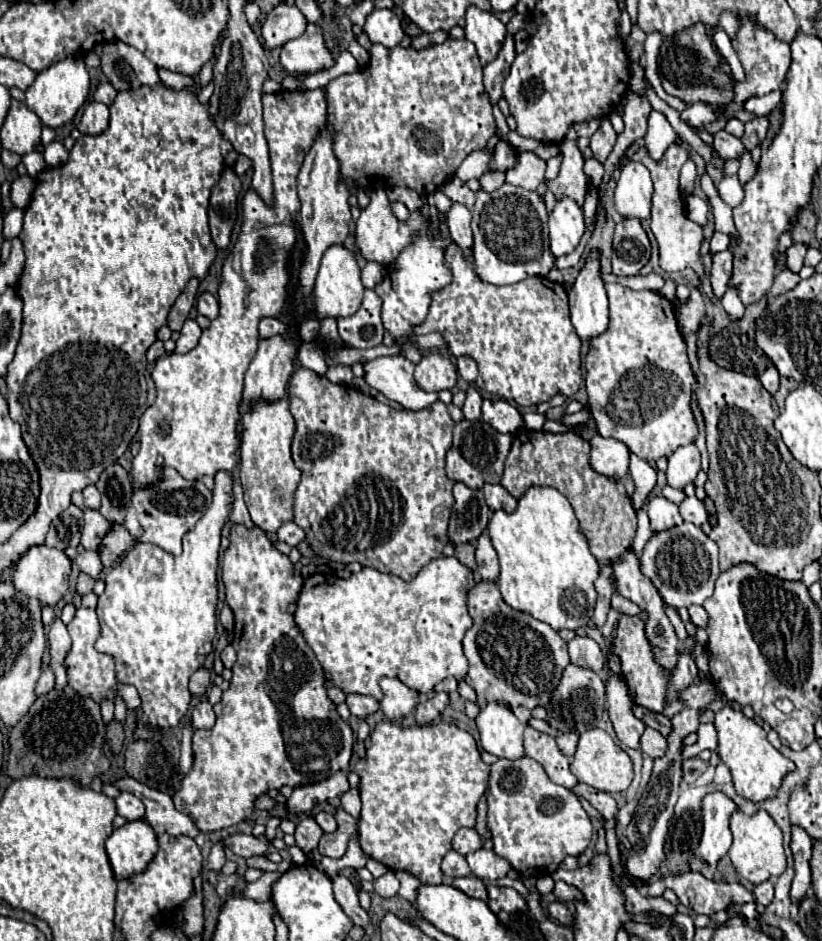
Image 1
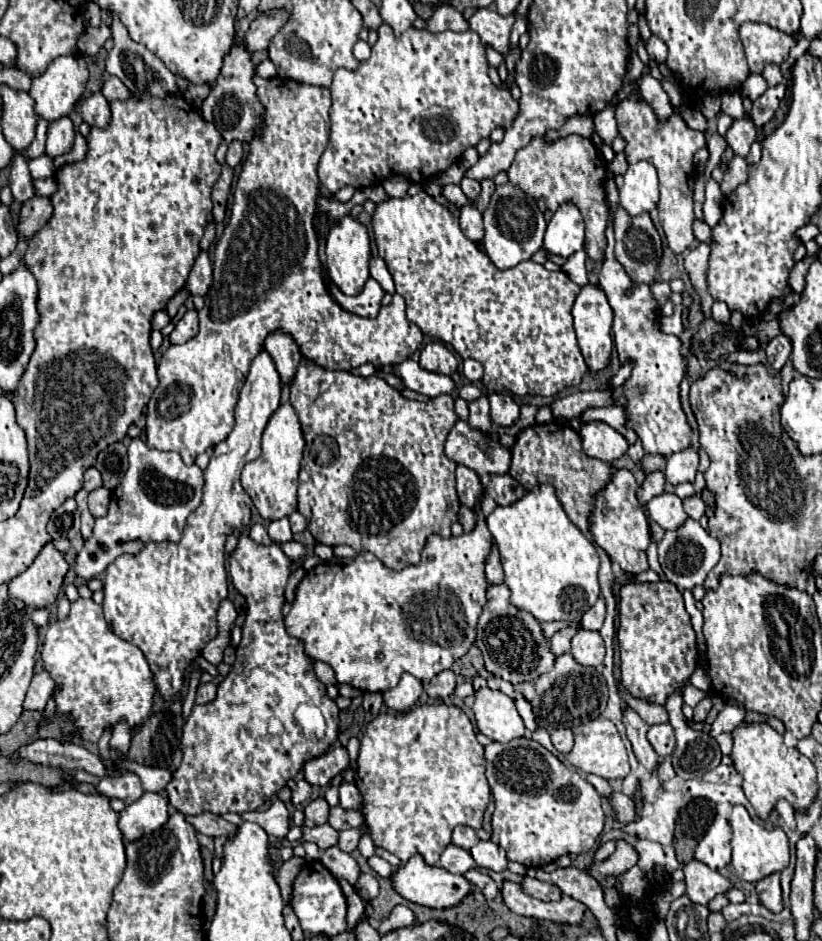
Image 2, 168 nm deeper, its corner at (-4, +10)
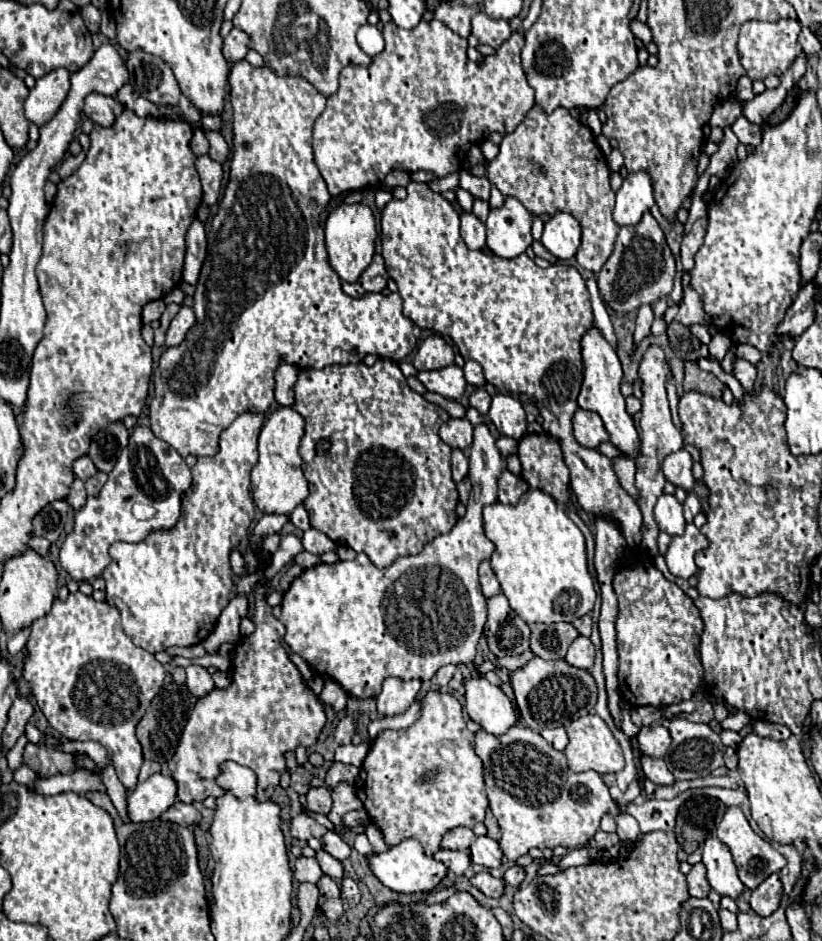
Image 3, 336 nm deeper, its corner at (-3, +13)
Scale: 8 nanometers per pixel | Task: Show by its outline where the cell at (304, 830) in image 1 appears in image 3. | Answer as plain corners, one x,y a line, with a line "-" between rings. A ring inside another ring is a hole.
311,787
307,793
307,809
313,813
327,815
331,809
331,795
327,787

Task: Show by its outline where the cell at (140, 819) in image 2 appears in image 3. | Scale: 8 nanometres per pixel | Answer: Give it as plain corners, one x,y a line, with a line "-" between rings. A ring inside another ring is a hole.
153,773
147,781
139,783
129,795
129,819
153,821
167,811
177,799
177,783
169,773

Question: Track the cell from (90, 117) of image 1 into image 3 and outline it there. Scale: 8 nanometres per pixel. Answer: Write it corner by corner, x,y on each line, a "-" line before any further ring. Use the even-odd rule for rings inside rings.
91,93
89,97
85,97
85,107
83,113
97,125
101,127
111,127
117,113
123,113
125,105
119,103
115,97
107,97
107,95
97,95

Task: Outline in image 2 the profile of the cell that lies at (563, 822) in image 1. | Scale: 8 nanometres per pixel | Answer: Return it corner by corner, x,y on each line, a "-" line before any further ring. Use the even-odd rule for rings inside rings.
516,738
508,744
492,742
486,746
484,756
488,760
486,778
496,804
492,814
492,842
506,850
508,860
516,860
526,868
542,868
564,854
582,854
596,846
604,820
602,798
584,776
566,768
554,754
530,738

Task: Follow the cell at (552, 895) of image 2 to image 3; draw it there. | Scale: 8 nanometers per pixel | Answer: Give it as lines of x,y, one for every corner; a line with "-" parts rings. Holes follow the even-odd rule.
519,865
509,867
509,869
503,873
503,881
505,881
507,885
513,885
513,887
517,887
523,879
525,879
525,871
523,871
523,867
519,867

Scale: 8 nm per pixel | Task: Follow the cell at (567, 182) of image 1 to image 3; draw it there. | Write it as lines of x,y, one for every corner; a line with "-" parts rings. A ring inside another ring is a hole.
535,105
521,125
503,137
499,155
487,163
487,179
509,197
517,197
531,215
569,213
581,225
583,243
575,255
577,263
591,273
599,273
619,233
619,225
611,219
615,193
609,187
607,157
597,147
589,127
571,117
565,107
545,113

